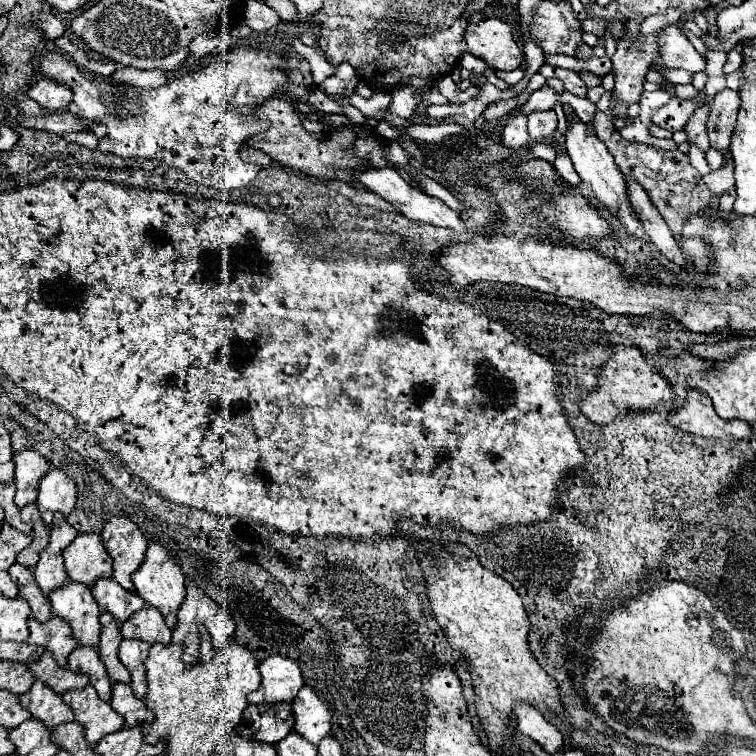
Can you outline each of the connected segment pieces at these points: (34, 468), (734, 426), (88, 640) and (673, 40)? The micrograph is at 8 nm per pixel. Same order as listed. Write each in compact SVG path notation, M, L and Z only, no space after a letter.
M24 449L24 451L14 455L14 467L16 467L16 475L14 475L16 497L14 497L14 503L22 509L24 505L36 501L38 483L48 473L50 465L34 449Z
M690 389L686 403L678 409L670 409L670 425L694 433L706 439L748 439L750 427L746 421L724 421L712 407L712 401L706 393Z
M68 581L66 587L52 591L50 595L52 613L62 617L72 631L72 637L84 647L96 647L100 641L100 609L92 599L92 591L86 585Z
M668 25L660 35L660 65L672 69L684 69L698 73L706 69L706 57L700 55L694 45L686 39L678 25Z

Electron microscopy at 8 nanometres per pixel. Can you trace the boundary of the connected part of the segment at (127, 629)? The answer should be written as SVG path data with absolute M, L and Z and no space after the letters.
M144 607L138 613L134 613L128 621L122 623L120 633L124 639L140 639L150 645L162 643L168 645L172 631L162 619L162 613L154 607Z

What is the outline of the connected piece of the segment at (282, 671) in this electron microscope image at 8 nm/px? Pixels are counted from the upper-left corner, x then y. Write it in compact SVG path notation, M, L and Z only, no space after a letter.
M270 655L260 663L260 689L248 695L250 703L290 703L302 689L304 679L300 667L280 655Z

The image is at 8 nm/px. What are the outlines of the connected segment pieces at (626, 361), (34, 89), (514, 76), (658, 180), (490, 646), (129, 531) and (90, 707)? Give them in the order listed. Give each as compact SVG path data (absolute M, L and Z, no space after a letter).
M612 333L612 345L616 345L616 353L612 353L610 361L606 361L604 367L598 369L596 389L590 391L580 403L582 413L590 421L594 421L598 425L606 425L606 423L610 423L614 417L618 417L622 413L648 411L656 403L674 401L676 395L670 389L670 385L666 383L666 379L652 365L646 363L646 359L638 351L638 347L632 345L632 341L624 341L624 339L616 337L616 333Z
M40 79L28 89L28 97L46 109L60 109L72 101L72 91L68 91L68 87L60 85L58 81Z
M519 67L513 71L498 71L496 76L501 80L505 81L508 85L514 86L516 85L524 76L526 72L526 68Z
M612 111L608 113L596 113L594 115L594 129L596 129L596 135L600 137L600 141L604 141L604 145L608 145L618 169L626 175L626 177L632 177L634 181L638 181L650 195L650 201L656 205L656 209L660 211L660 215L664 217L664 221L668 223L670 231L674 233L682 253L686 257L690 257L692 261L696 261L696 271L706 271L708 267L708 245L702 243L700 239L686 239L682 237L682 227L684 227L684 221L688 217L688 213L698 213L700 209L708 209L710 207L710 201L712 201L712 193L706 189L704 181L702 181L702 175L698 173L698 169L694 169L690 163L688 163L688 157L680 151L662 151L662 149L656 149L652 145L644 145L644 143L630 143L626 141L618 129L614 129L614 115Z
M464 545L440 549L434 557L418 551L426 577L426 595L434 617L448 643L458 649L468 665L474 687L474 705L492 751L502 751L510 739L510 713L516 703L528 703L542 711L562 713L556 681L536 663L528 649L530 621L520 595L512 585L480 565Z
M112 517L100 533L102 543L114 559L114 581L126 591L136 591L132 573L142 565L148 543L128 517Z
M86 685L86 689L82 689L82 691L72 689L72 691L64 693L64 695L62 695L62 701L68 703L68 707L70 707L72 713L74 713L74 719L84 727L84 737L86 737L86 741L88 741L90 745L96 745L104 735L116 733L118 729L124 727L124 717L120 717L108 703L104 703L104 701L98 697L96 689L92 689L92 685Z

